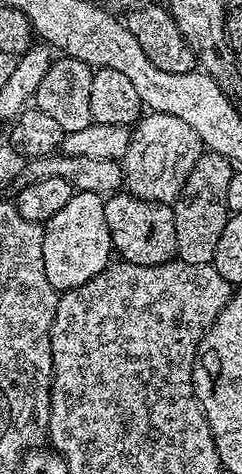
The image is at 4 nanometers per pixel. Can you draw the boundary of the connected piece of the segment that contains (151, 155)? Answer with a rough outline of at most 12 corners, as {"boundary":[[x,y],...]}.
{"boundary":[[143,115],[120,162],[127,193],[172,204],[204,153],[173,115]]}

